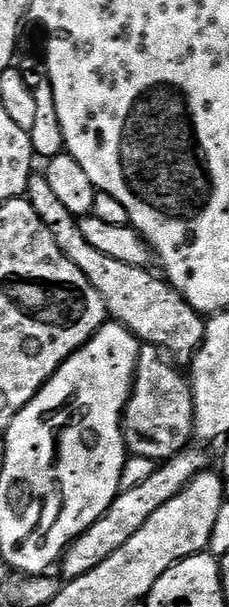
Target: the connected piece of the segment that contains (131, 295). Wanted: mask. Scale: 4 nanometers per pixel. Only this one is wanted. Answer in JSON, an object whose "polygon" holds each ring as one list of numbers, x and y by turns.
{"polygon":[[33,173,28,181,26,197,30,208,38,212,38,220,42,220,50,236,54,236,54,244,58,244,58,248,62,248,62,252,79,268,82,276,86,276,86,280,98,288,98,296,102,296,111,321,122,323,141,343,158,346,173,359,191,359,204,343,205,315,199,314,159,273,151,274,151,269,114,260,91,246,86,236,82,236,78,219,59,202,43,173]]}

